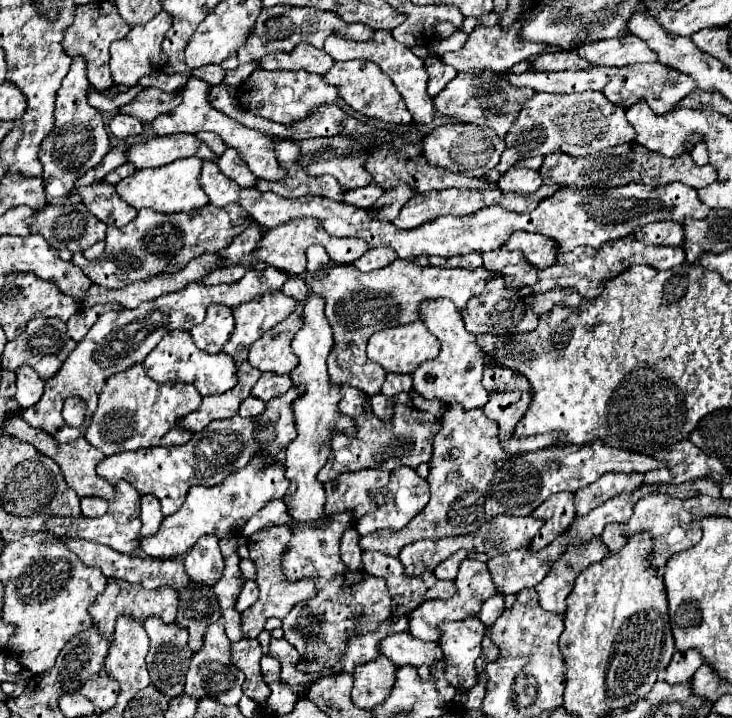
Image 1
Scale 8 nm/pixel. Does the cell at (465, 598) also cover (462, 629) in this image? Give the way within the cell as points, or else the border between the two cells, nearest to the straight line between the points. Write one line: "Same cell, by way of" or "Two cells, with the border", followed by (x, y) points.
Two cells, with the border (438, 642), (440, 638), (439, 626), (442, 625), (443, 622), (464, 620), (465, 618), (470, 617), (478, 617)

